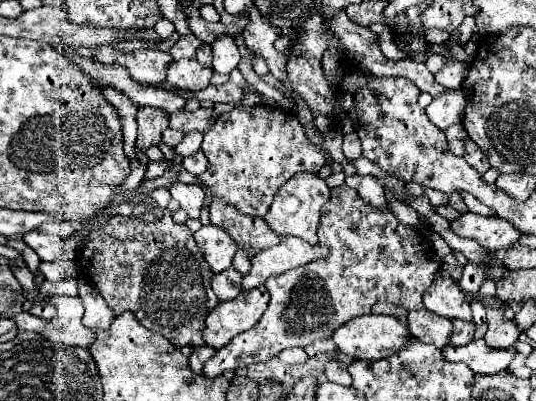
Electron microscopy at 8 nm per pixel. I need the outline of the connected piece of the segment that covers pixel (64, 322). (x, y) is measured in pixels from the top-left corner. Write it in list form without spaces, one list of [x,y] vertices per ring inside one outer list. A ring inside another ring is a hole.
[[[52,296],[42,302],[27,301],[23,304],[23,310],[29,310],[30,306],[39,303],[53,303],[57,307],[57,315],[45,325],[43,337],[53,343],[63,345],[79,345],[87,347],[93,341],[93,331],[83,325],[83,301],[79,297]]]

